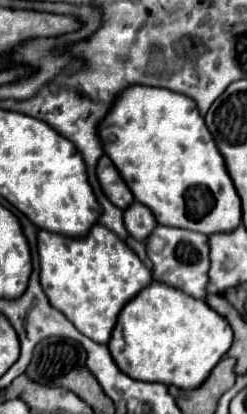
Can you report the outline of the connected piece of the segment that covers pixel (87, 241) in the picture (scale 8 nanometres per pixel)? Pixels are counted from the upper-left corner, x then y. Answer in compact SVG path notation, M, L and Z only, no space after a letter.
M93 224L83 238L37 230L41 286L53 308L63 312L87 338L107 344L121 308L145 288L153 276L137 254L109 228Z

